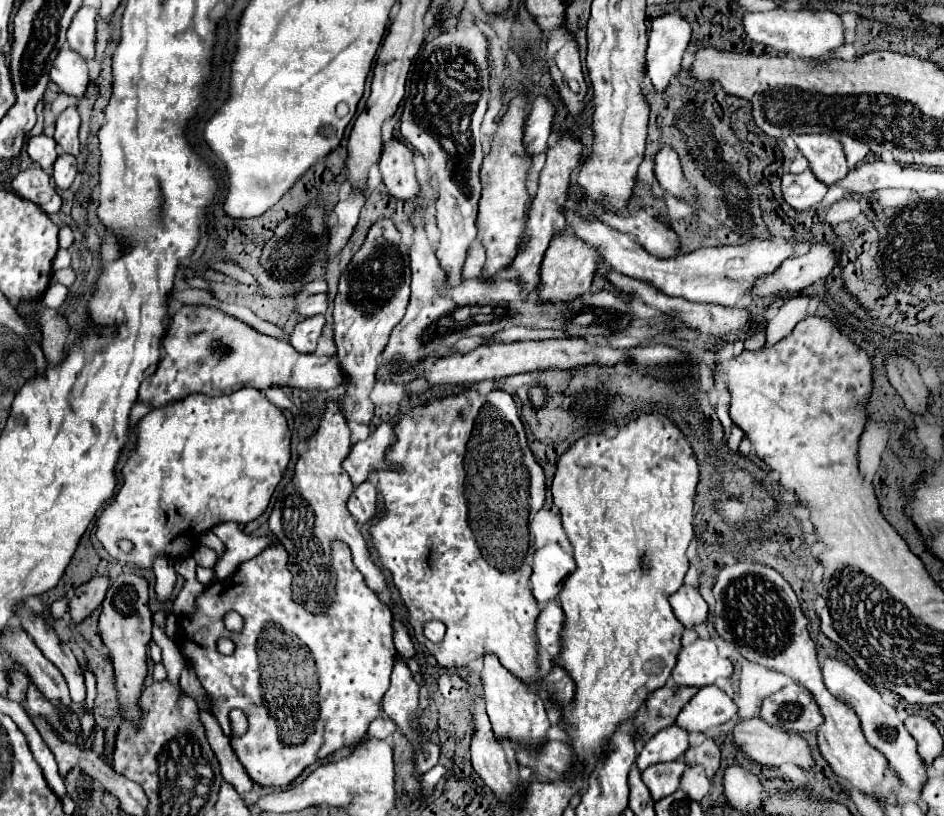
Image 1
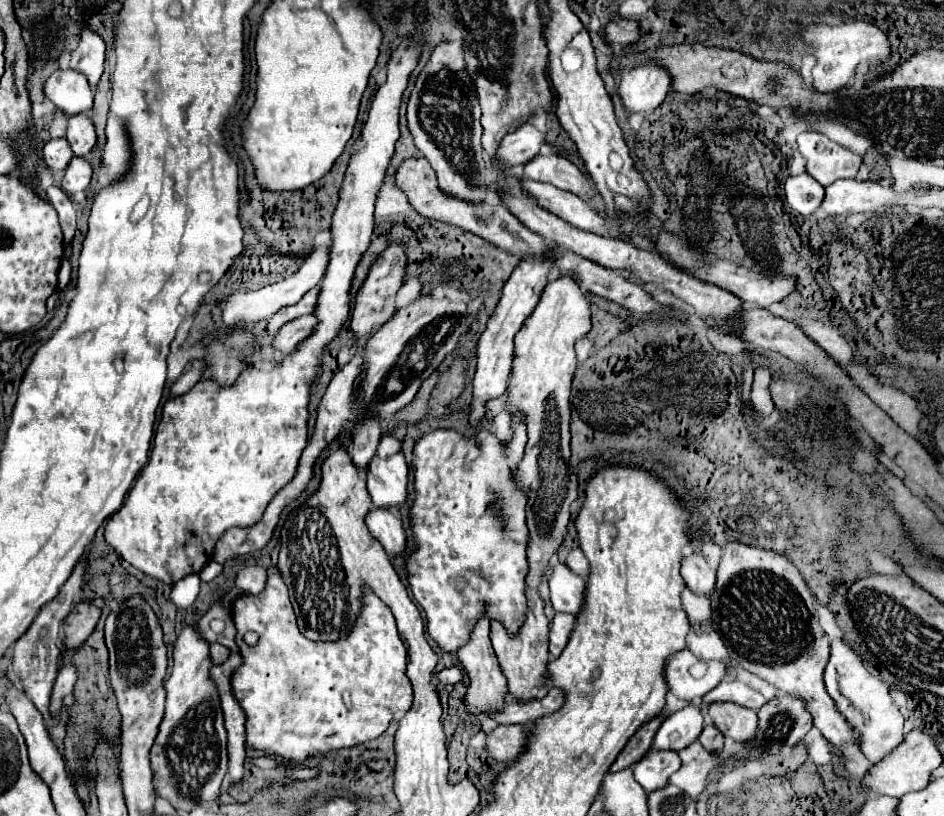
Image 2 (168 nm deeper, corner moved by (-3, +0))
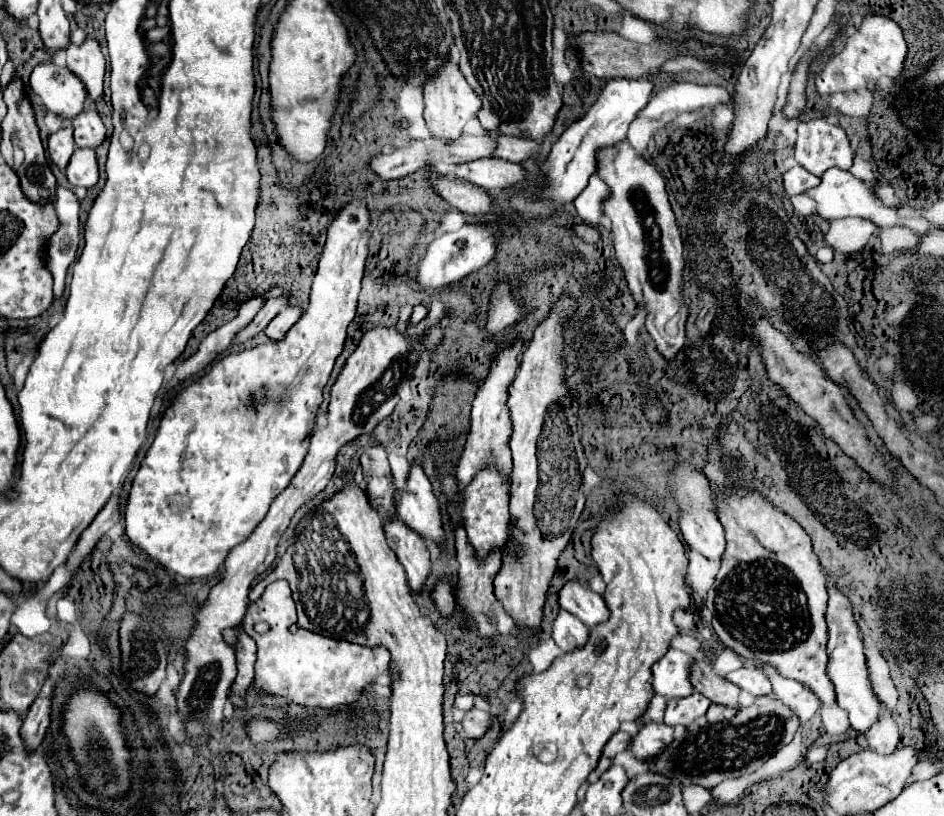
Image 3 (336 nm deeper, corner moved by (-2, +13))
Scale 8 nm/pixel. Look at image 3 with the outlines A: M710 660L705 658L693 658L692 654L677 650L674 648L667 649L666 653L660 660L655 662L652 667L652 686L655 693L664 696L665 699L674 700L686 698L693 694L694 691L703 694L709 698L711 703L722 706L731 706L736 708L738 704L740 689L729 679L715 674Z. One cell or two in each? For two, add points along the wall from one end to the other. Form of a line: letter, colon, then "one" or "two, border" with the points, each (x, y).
A: two, border (694, 658), (688, 669), (688, 679), (694, 690)

